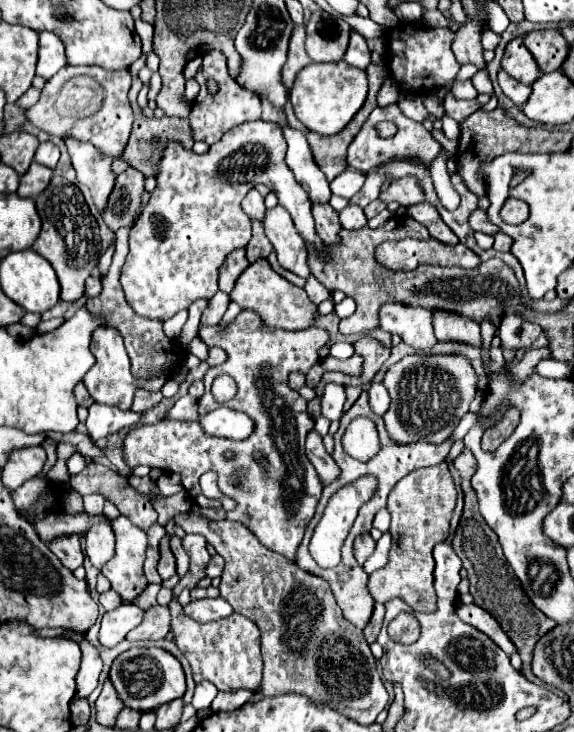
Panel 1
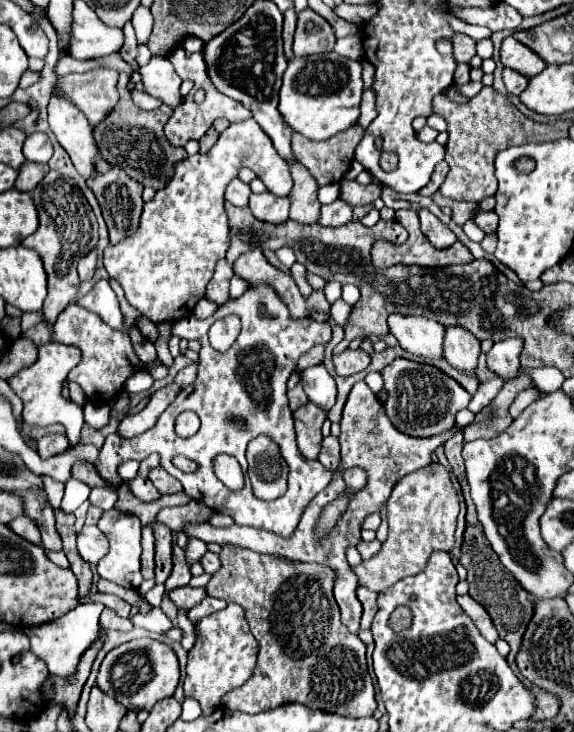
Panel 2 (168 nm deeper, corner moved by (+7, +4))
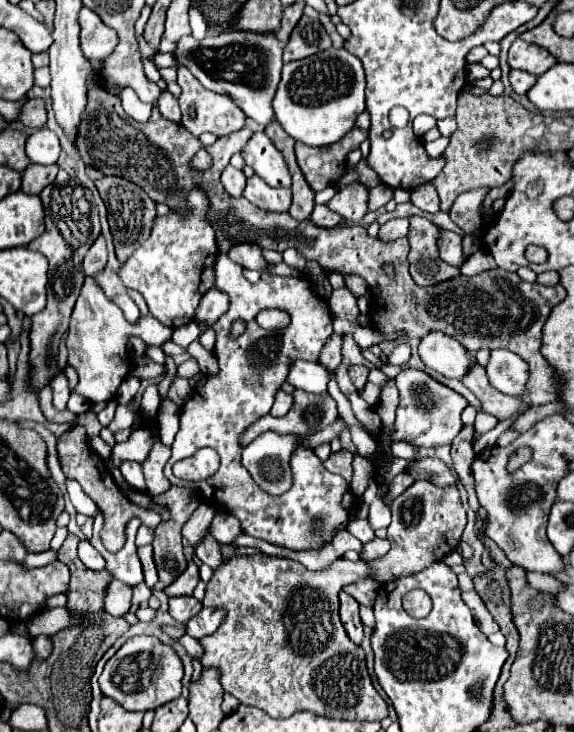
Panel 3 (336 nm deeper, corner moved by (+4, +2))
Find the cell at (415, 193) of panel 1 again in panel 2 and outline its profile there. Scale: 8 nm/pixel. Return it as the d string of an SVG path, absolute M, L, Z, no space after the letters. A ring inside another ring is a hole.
M343 178L339 182L341 186L341 192L339 192L339 198L343 202L347 202L349 206L365 206L365 204L373 204L379 196L381 196L381 186L379 184L367 184L367 186L361 186L359 182L355 180L347 180Z

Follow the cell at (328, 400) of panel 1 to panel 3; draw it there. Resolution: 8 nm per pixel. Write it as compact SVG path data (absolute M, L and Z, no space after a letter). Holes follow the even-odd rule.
M296 360L296 362L292 362L290 374L288 374L288 382L294 388L310 392L310 394L326 394L328 392L330 374L318 362Z

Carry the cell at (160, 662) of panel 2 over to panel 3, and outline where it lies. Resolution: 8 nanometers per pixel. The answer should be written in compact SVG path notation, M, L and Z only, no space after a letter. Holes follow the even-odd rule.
M134 636L106 662L98 682L100 690L106 696L114 698L126 710L146 712L178 698L182 692L182 676L182 662L170 646L162 644L154 636Z

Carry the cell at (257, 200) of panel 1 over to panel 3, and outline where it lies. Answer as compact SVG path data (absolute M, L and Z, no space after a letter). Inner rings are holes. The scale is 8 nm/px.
M228 166L224 172L222 172L222 184L226 188L226 192L234 198L242 198L244 194L244 182L246 182L246 176L242 170L236 170L232 166Z

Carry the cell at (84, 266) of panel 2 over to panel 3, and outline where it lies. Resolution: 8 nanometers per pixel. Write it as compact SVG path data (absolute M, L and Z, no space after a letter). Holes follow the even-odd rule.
M100 236L86 252L82 260L82 268L86 276L96 276L98 272L104 270L104 266L106 266L106 242L104 242L104 236Z

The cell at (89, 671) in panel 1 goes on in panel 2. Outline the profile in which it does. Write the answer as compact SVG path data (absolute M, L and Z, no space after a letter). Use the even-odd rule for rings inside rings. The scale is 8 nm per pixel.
M91 602L85 606L73 608L71 612L67 612L65 616L49 622L49 624L41 624L37 628L25 628L23 632L31 640L31 652L47 664L47 670L51 674L69 676L71 672L75 672L77 660L81 658L81 652L85 652L85 648L89 648L89 644L93 644L93 640L97 640L99 614L103 612L103 608L105 606L101 602Z

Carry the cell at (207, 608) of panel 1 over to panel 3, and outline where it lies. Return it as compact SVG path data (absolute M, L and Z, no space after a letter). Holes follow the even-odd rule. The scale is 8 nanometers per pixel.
M202 608L196 616L192 616L186 622L186 634L200 640L212 632L216 632L220 628L220 624L224 622L226 612L222 608Z

